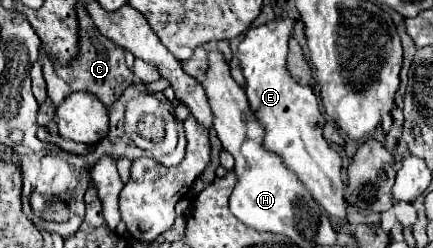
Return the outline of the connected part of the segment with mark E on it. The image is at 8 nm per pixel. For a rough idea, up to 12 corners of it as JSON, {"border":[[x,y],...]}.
{"border":[[292,21],[246,33],[236,57],[264,149],[334,223],[342,159],[310,87],[286,71]]}

